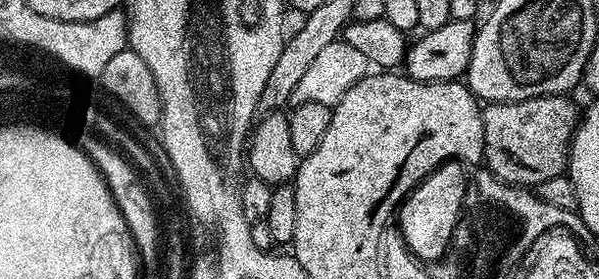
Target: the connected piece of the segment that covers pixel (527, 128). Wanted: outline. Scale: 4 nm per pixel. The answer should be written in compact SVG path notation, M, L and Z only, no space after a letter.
M566 95L495 101L482 110L482 156L485 168L509 185L536 187L544 179L563 176L568 169L570 141L578 128L580 109Z

